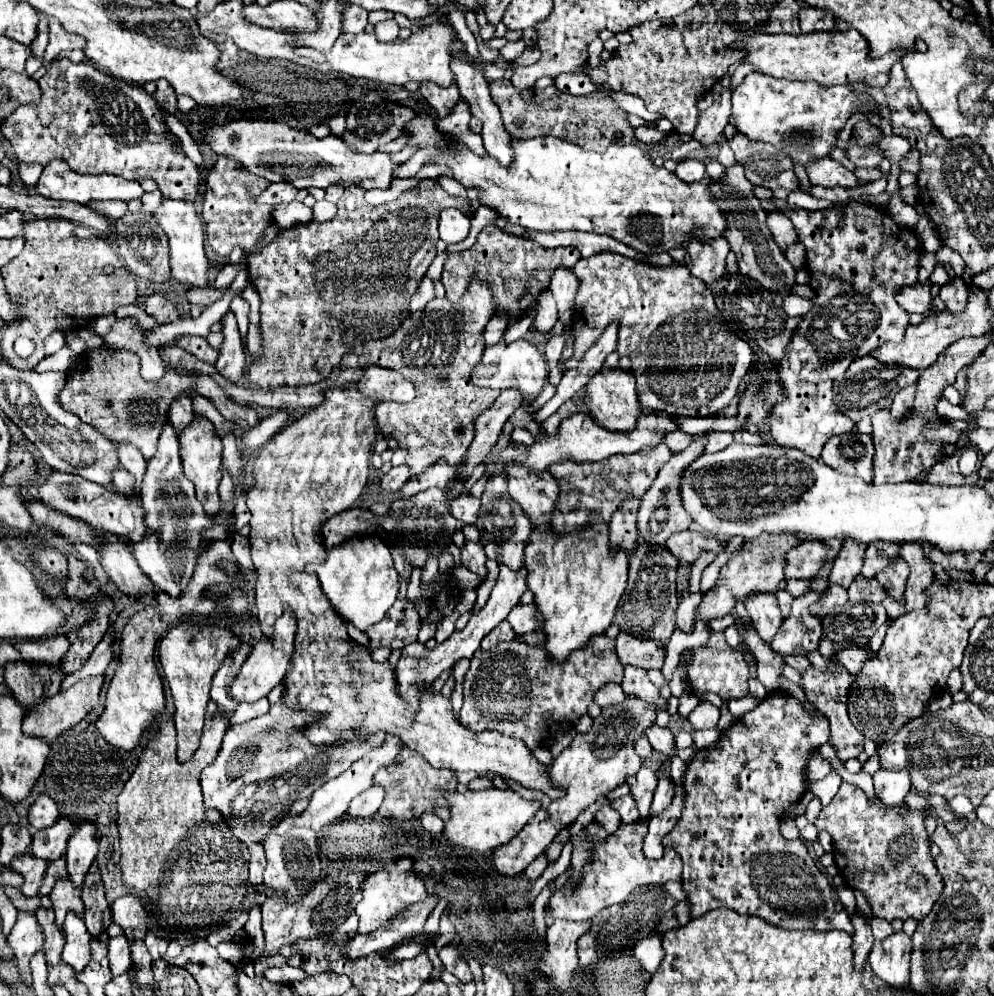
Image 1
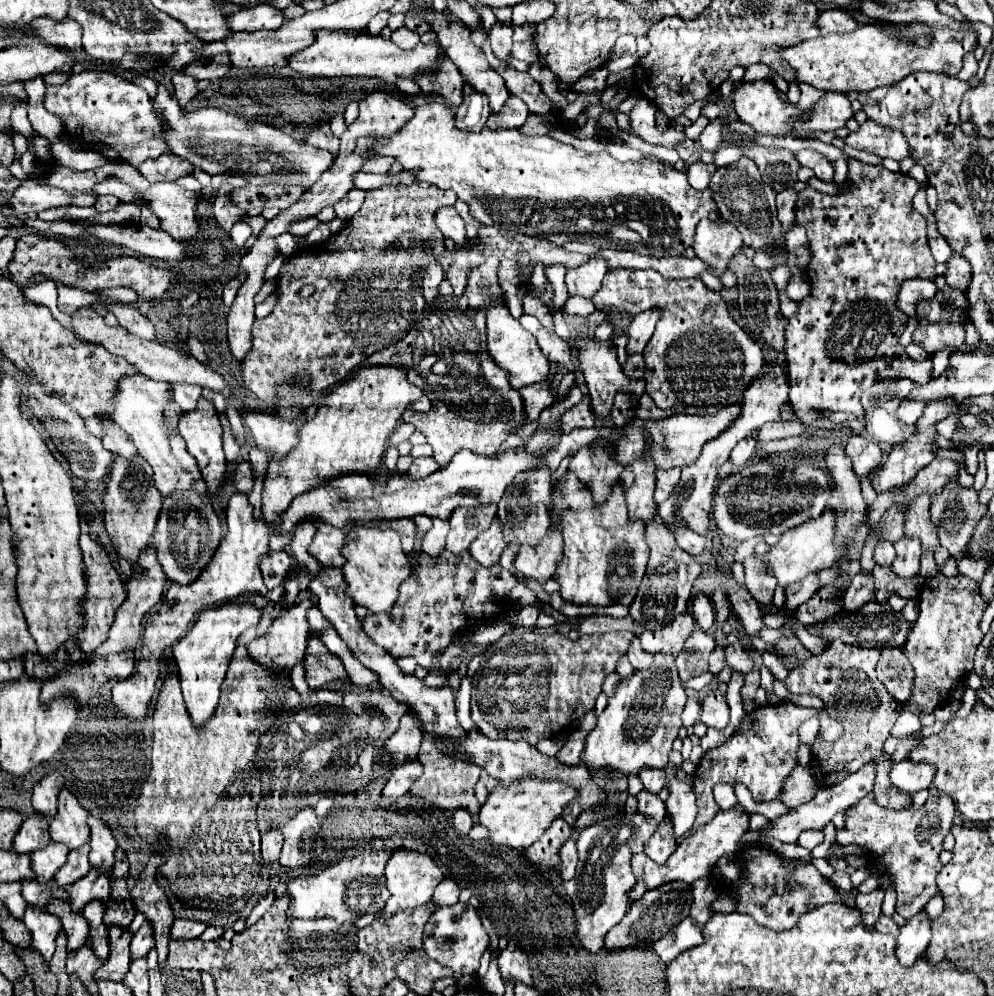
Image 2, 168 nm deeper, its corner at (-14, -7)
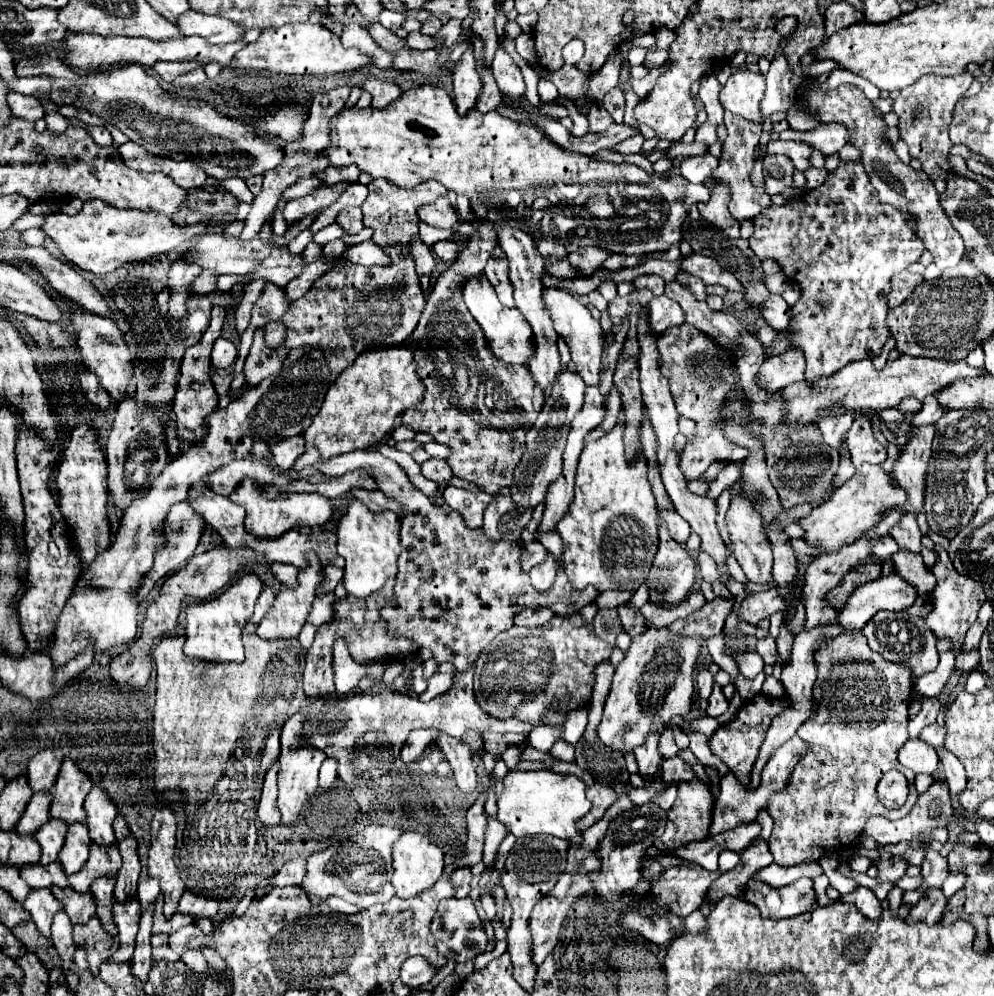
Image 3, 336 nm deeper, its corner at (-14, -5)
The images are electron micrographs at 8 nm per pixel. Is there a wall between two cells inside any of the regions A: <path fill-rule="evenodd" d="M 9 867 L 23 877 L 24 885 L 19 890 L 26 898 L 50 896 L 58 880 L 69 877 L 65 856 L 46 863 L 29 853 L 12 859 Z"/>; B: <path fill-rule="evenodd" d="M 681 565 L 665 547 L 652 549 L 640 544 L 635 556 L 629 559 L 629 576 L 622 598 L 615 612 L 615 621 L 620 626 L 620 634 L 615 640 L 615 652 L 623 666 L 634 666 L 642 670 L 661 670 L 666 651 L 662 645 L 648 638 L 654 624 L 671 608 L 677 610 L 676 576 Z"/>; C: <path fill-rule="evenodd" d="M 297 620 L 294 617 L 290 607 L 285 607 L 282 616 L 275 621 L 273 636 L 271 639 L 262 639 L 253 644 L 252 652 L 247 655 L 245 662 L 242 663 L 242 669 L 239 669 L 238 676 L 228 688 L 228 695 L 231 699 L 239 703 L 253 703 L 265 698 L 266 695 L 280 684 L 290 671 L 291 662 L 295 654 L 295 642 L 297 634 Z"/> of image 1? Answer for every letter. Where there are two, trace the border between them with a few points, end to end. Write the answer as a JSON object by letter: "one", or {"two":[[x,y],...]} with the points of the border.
{"A":{"two":[[48,863],[38,889],[39,895]]},"B":{"two":[[620,632],[624,631],[629,634],[647,637]]},"C":"one"}

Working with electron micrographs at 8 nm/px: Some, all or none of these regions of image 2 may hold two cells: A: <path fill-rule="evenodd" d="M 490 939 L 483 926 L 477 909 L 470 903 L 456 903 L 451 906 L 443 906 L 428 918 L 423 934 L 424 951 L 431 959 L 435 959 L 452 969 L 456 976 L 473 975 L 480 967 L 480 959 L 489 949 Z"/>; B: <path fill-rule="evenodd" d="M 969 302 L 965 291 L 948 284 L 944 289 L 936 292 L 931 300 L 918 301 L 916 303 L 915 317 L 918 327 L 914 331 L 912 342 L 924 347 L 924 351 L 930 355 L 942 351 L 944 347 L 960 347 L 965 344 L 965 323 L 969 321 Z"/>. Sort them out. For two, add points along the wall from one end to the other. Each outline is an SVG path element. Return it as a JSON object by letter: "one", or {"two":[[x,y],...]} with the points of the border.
{"A":"one","B":"one"}

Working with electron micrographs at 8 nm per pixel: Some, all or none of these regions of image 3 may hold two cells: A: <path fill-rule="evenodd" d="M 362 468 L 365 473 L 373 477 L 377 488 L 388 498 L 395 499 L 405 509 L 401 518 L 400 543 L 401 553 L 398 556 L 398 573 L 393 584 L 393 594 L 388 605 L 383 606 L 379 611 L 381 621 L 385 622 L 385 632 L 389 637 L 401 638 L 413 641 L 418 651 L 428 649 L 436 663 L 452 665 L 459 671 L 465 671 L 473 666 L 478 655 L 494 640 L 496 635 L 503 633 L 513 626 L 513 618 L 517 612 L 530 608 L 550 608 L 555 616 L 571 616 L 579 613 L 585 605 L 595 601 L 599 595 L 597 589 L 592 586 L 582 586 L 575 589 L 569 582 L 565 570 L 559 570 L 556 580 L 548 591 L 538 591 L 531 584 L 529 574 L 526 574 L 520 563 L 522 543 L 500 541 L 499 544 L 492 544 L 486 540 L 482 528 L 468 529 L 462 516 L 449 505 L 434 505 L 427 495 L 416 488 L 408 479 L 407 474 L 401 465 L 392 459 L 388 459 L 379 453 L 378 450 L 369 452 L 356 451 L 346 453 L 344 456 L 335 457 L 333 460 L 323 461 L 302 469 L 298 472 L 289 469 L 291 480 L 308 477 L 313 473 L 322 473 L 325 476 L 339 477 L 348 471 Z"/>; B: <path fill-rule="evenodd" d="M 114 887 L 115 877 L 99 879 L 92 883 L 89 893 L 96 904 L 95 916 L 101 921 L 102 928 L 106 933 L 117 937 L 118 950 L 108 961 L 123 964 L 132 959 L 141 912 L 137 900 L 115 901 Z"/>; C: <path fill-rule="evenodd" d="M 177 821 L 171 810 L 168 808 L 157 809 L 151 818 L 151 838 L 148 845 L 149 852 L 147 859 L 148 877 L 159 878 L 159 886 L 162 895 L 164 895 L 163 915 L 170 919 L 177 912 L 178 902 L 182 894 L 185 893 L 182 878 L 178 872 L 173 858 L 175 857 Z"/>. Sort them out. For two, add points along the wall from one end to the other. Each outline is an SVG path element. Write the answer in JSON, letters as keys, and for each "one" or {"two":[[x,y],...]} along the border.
{"A":"one","B":{"two":[[114,899],[112,901],[111,915],[112,923],[116,928],[116,935]]},"C":"one"}

